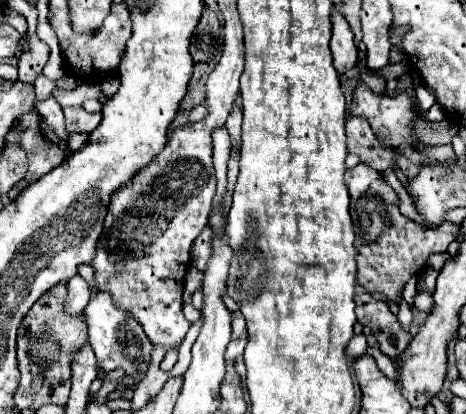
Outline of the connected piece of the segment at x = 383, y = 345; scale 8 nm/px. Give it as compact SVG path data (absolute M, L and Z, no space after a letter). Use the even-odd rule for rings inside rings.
M355 286L353 300L357 304L357 320L371 328L371 334L379 342L379 350L395 360L407 348L411 340L409 332L401 328L397 316L389 310L389 306L385 302L373 300L373 296L363 286Z

